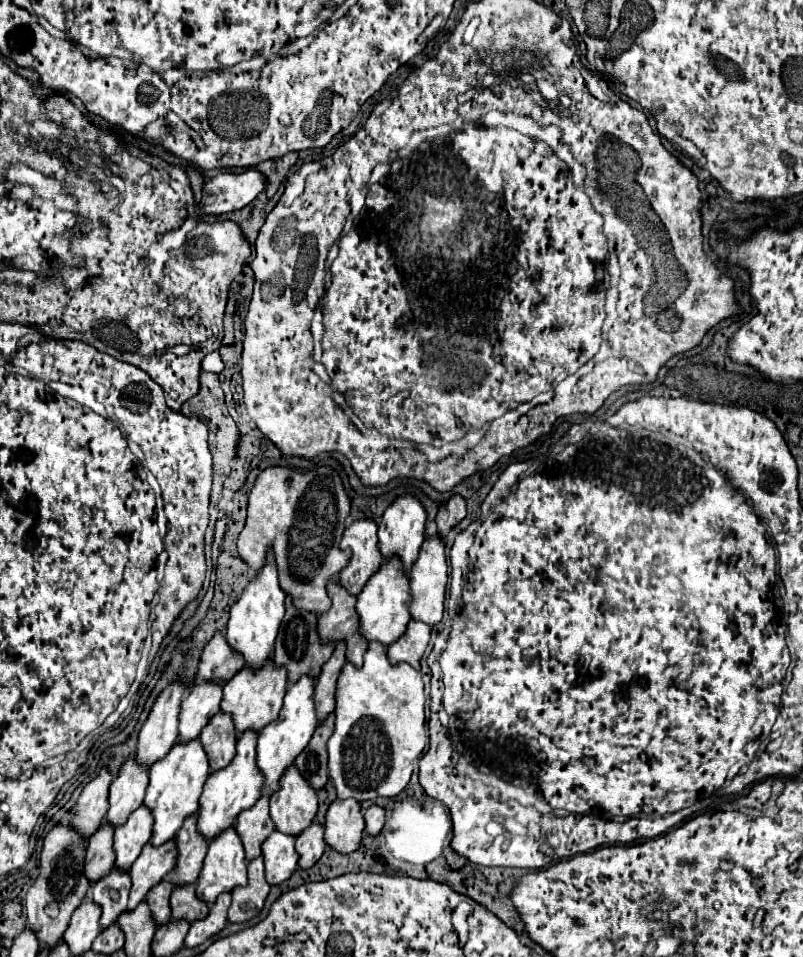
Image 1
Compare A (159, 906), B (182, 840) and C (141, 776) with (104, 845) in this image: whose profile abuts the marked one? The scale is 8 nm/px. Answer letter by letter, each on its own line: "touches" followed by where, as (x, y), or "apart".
A: apart
B: apart
C: touches (109, 824)

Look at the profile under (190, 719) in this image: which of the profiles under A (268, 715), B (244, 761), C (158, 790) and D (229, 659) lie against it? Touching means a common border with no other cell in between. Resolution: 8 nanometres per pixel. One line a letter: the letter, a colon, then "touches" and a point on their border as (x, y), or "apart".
A: touches (221, 697)
B: apart
C: touches (187, 741)
D: touches (210, 681)

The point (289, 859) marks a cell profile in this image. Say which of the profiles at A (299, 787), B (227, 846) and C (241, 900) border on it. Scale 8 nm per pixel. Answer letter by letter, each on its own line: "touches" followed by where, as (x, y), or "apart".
A: touches (285, 833)
B: apart
C: touches (264, 871)

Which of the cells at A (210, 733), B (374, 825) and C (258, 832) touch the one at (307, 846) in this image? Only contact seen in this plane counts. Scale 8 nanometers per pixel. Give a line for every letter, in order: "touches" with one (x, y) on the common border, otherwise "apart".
A: apart
B: apart
C: apart

